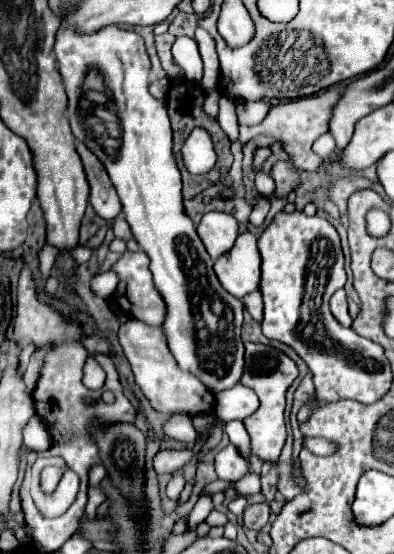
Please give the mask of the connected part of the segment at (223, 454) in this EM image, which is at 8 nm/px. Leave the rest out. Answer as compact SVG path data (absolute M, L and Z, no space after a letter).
M231 444L215 456L215 468L217 468L217 476L231 484L249 474L247 460L243 456L239 456L237 448Z

